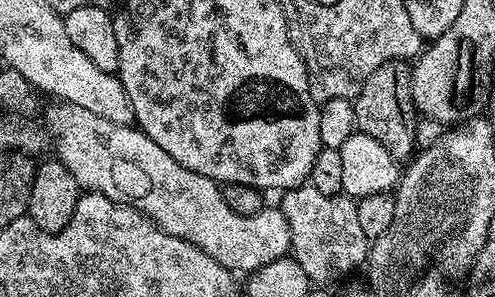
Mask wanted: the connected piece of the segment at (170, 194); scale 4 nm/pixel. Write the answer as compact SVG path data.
M52 102L47 108L48 105L43 109L42 117L44 116L43 123L51 139L52 136L56 139L55 159L62 161L66 170L74 174L81 189L97 192L114 202L125 204L146 214L163 232L190 242L190 246L198 246L198 250L210 254L214 262L218 262L234 274L241 274L240 272L251 274L266 266L266 262L274 262L289 255L292 235L284 213L279 207L266 206L258 214L249 216L234 214L234 210L226 206L221 185L202 174L194 174L194 170L186 170L186 166L174 162L174 158L170 158L170 154L166 154L166 150L158 146L158 142L151 140L146 133L132 124L110 122L106 118L98 118L98 114L90 114L90 110L82 110L82 106L63 102Z

